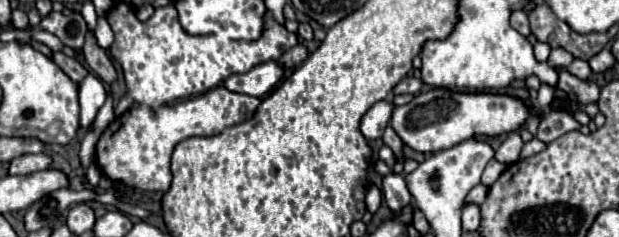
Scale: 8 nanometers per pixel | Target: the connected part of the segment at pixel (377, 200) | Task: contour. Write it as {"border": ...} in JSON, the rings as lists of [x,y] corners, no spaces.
{"border":[[[373,185],[371,189],[369,189],[369,193],[367,193],[367,209],[371,211],[371,213],[375,213],[377,209],[379,209],[379,205],[381,205],[381,191]]]}

